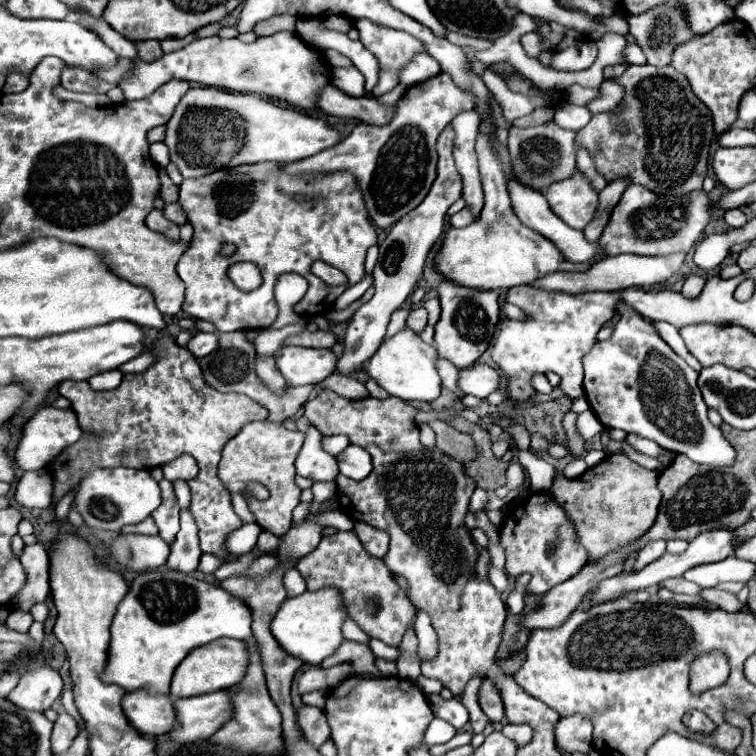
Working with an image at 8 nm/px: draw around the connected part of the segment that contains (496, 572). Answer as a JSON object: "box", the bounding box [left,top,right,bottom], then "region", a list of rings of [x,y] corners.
{"box":[488,563,508,593],"region":[[[492,563],[488,567],[488,579],[492,581],[492,585],[502,593],[502,591],[506,591],[506,587],[508,587],[508,577],[506,577],[506,571],[504,569],[496,568]]]}

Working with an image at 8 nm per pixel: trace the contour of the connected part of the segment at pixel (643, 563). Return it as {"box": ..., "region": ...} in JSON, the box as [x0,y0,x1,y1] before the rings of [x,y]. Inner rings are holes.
{"box":[634,540,666,571],"region":[[[663,540],[651,541],[638,552],[636,563],[634,563],[634,571],[644,569],[654,559],[660,558],[666,552],[666,542]],[[660,547],[660,549],[658,549]]]}

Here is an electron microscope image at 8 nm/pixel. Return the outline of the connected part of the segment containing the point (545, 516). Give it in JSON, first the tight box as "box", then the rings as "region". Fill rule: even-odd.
{"box":[500,493,588,595],"region":[[[532,493],[528,499],[518,503],[508,517],[504,519],[504,529],[500,527],[500,543],[506,549],[506,571],[510,577],[518,577],[522,573],[530,573],[532,579],[528,583],[528,593],[530,595],[544,595],[548,593],[554,585],[570,579],[576,575],[588,561],[588,553],[580,543],[576,543],[576,533],[572,531],[572,525],[568,523],[568,517],[564,515],[564,509],[554,503],[554,499],[546,493]]]}

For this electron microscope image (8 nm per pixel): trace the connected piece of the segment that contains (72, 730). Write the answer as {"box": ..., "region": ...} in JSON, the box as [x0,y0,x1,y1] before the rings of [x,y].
{"box":[52,713,78,753],"region":[[[68,713],[58,715],[56,723],[54,723],[54,731],[52,731],[52,751],[54,753],[66,753],[68,747],[72,745],[72,741],[78,735],[78,727],[74,723],[74,719]]]}

